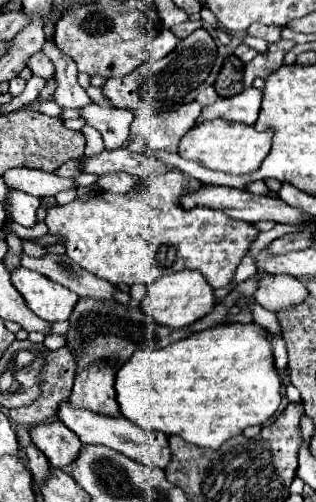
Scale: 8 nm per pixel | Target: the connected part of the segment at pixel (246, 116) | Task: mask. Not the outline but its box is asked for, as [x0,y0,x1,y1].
[196,87,262,125]

